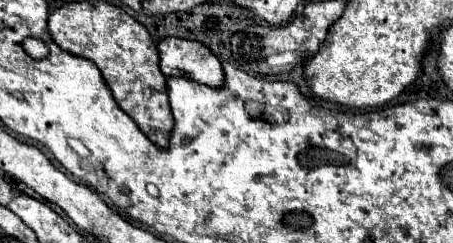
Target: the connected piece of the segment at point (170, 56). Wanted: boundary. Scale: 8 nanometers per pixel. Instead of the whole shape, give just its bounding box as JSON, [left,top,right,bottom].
[159,37,225,89]

